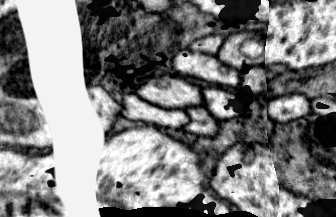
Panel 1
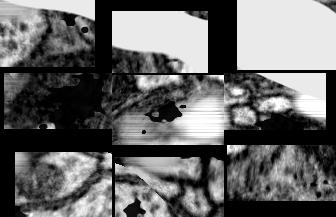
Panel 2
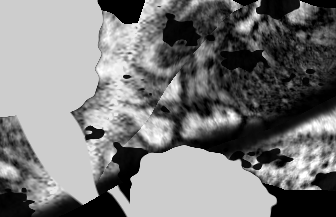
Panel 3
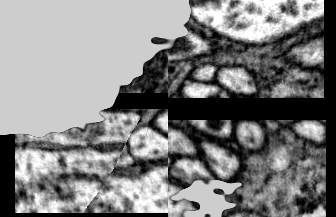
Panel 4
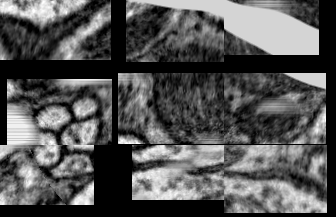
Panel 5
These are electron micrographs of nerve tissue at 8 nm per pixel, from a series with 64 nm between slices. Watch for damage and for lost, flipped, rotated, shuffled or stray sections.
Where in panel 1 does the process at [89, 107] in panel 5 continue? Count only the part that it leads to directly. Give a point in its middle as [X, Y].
[208, 45]

